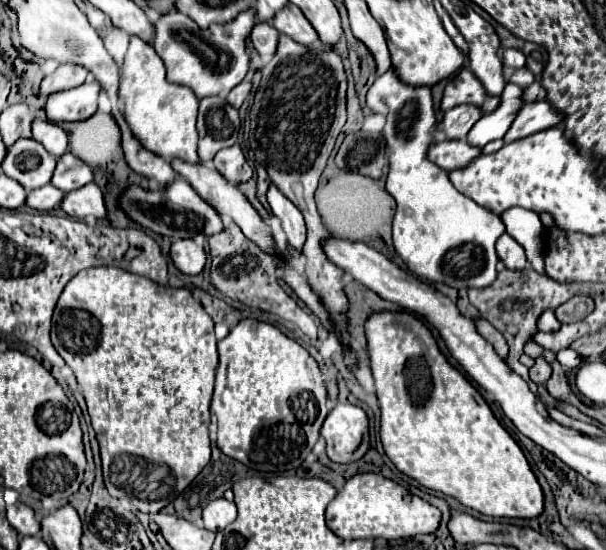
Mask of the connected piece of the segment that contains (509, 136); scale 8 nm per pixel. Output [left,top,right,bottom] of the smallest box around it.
[503,101,563,143]

